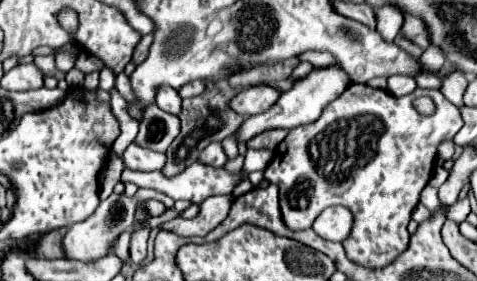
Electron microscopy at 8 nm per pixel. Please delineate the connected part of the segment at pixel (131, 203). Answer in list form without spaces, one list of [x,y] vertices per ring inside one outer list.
[[[143,188],[143,196],[132,196],[128,197],[125,194],[111,194],[109,198],[105,198],[99,208],[93,212],[93,216],[89,216],[87,220],[83,222],[77,222],[73,224],[65,238],[61,240],[61,246],[63,246],[63,254],[67,260],[79,260],[79,262],[95,262],[103,256],[107,256],[111,252],[111,246],[117,242],[117,238],[131,230],[129,226],[133,224],[135,220],[135,210],[137,210],[137,204],[141,200],[159,200],[164,203],[167,208],[173,207],[175,201],[169,196],[160,193],[158,191]]]

